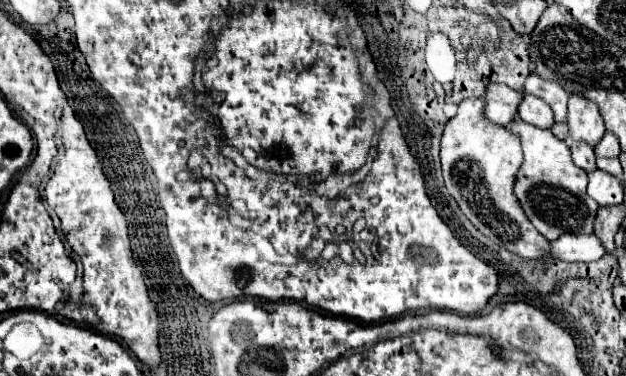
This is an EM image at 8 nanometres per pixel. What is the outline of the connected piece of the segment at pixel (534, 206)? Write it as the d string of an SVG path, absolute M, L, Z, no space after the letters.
M512 120L506 128L522 142L524 162L516 174L514 194L534 228L546 240L554 240L566 232L592 234L598 204L586 194L588 176L572 162L570 148L564 144L564 140L558 140L550 130L530 126L522 120Z

